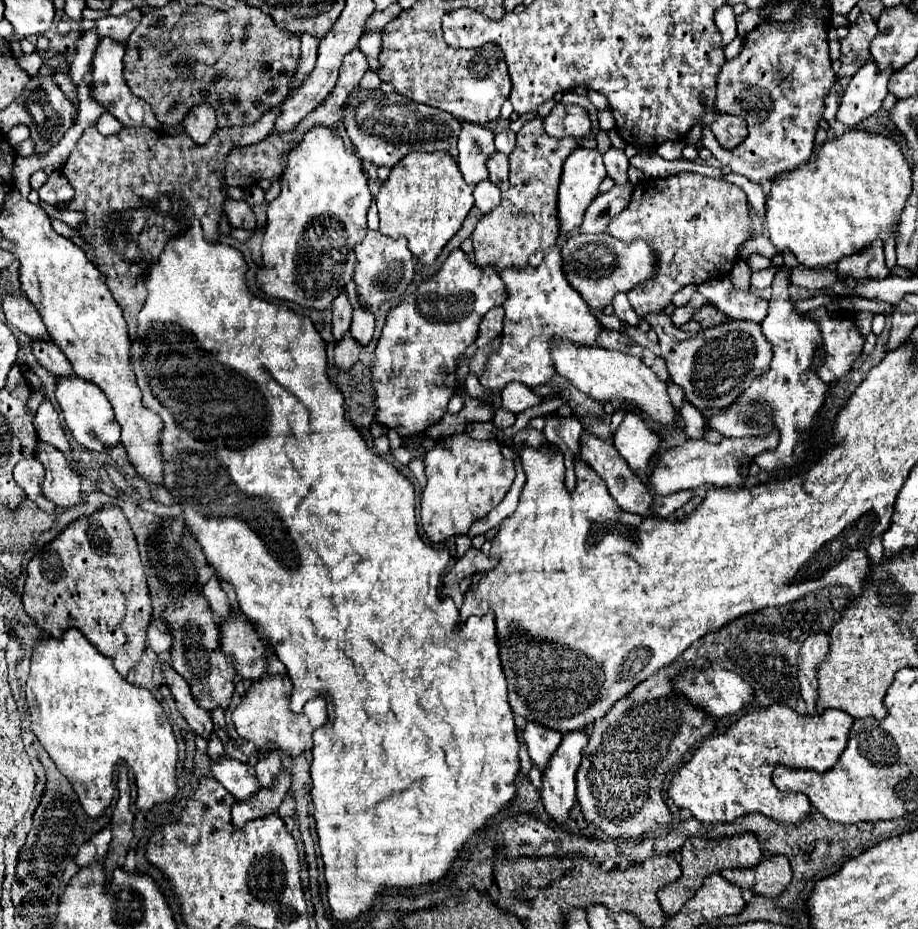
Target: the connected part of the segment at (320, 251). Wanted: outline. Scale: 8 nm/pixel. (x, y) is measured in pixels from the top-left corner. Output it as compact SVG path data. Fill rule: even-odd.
M312 127L302 143L288 153L288 165L280 177L280 185L280 195L268 205L268 225L262 243L264 267L256 275L258 283L270 297L294 301L310 309L328 309L354 275L354 245L364 239L366 231L366 211L372 193L362 173L362 161L346 149L334 127Z

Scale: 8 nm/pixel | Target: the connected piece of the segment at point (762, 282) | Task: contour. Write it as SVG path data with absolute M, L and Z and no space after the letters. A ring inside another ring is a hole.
M770 267L770 269L764 269L764 271L754 271L752 273L752 291L754 289L766 289L766 287L770 287L770 283L772 283L772 279L774 279L774 271L776 271L776 267Z

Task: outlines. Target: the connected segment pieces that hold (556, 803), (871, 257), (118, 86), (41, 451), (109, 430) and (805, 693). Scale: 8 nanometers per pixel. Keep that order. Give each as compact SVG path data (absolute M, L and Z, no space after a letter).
M586 729L568 731L562 735L560 745L552 753L548 767L542 775L542 801L546 811L560 823L568 819L576 803L576 769L582 761L582 749L588 745Z
M874 241L872 245L864 247L862 251L842 257L836 265L838 275L848 277L848 285L854 285L856 279L864 277L874 277L874 279L884 279L890 275L886 263L884 263L884 251L882 243Z
M112 37L100 39L98 49L96 49L96 55L94 55L94 63L92 63L92 75L94 75L94 83L96 83L96 87L92 91L94 93L94 99L98 99L98 103L110 107L110 113L120 123L124 123L128 127L146 125L150 129L158 129L160 123L156 121L156 117L154 117L154 113L152 113L150 107L148 107L148 113L142 113L142 121L136 121L136 117L132 117L132 113L130 113L130 107L132 105L140 105L140 99L136 95L132 95L132 91L130 91L130 87L128 87L128 83L124 79L124 61L122 61L124 59L124 53L126 53L126 49L124 49L124 43L122 41L116 41Z
M38 439L34 457L44 465L46 479L42 483L42 493L56 505L72 507L80 501L80 479L72 471L66 455L50 443Z
M70 375L70 377L56 377L56 389L54 389L56 401L62 409L64 421L68 425L68 429L72 431L74 439L84 445L90 451L110 451L118 441L120 441L120 427L114 419L114 411L104 395L102 389L98 389L96 383L86 381L78 375Z
M816 631L810 633L798 651L798 681L800 681L800 695L804 697L804 701L808 703L808 713L816 713L814 711L814 701L816 701L816 689L818 683L814 683L814 671L818 669L818 663L826 657L826 633Z

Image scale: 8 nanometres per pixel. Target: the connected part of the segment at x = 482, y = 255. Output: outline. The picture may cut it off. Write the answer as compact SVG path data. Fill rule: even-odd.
M540 117L524 123L516 137L516 149L510 155L510 189L502 193L502 203L486 213L472 233L474 261L482 267L494 263L498 271L506 267L522 269L534 251L548 251L556 245L560 235L558 185L562 163L578 147L574 137L548 137Z

